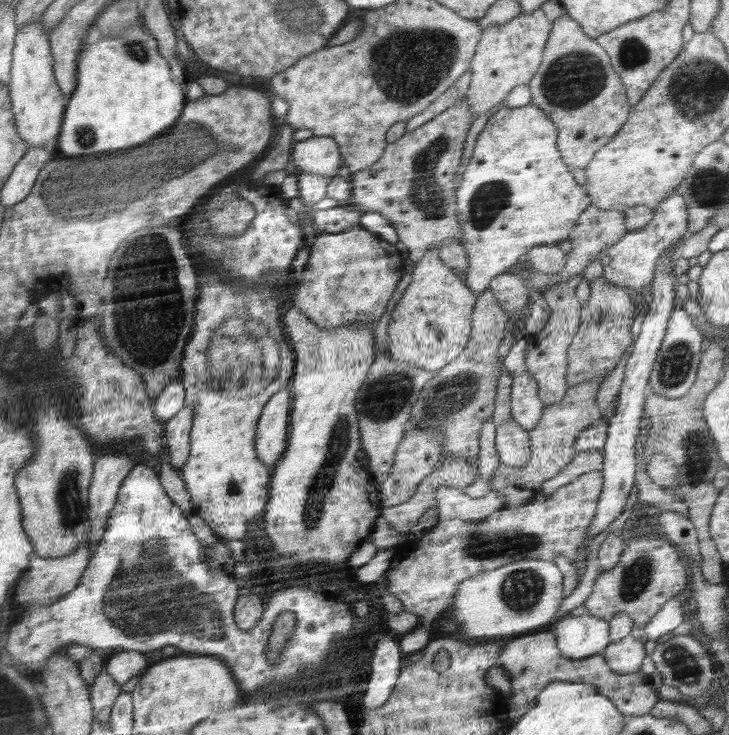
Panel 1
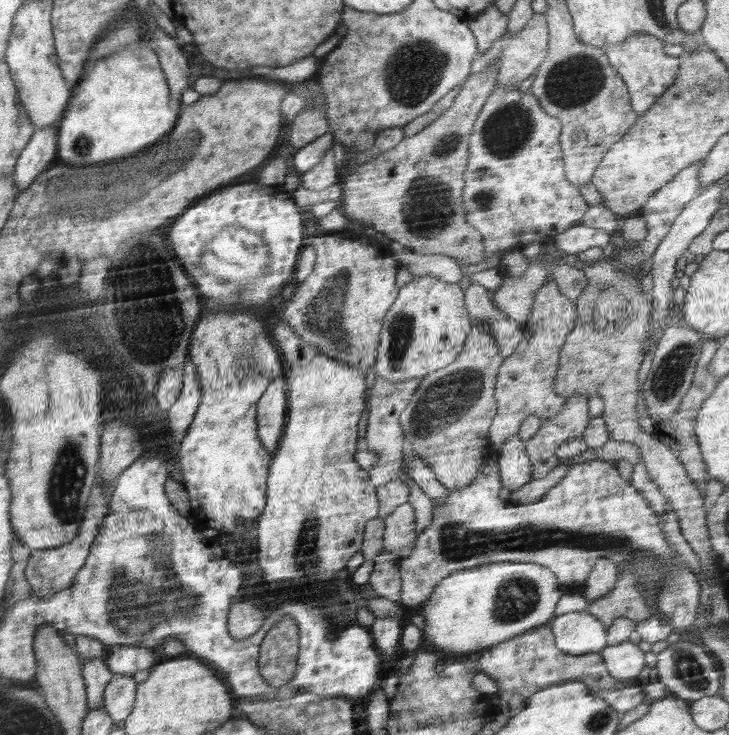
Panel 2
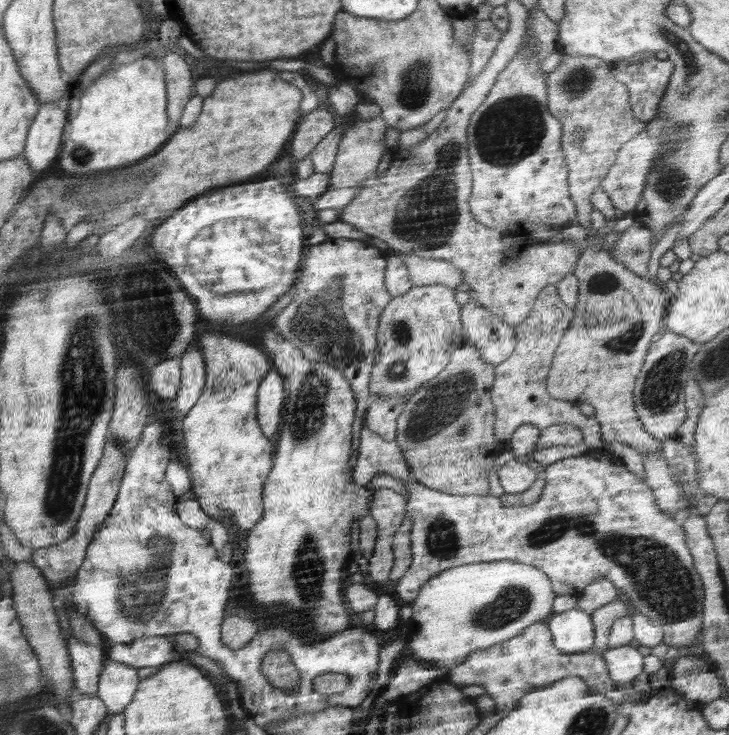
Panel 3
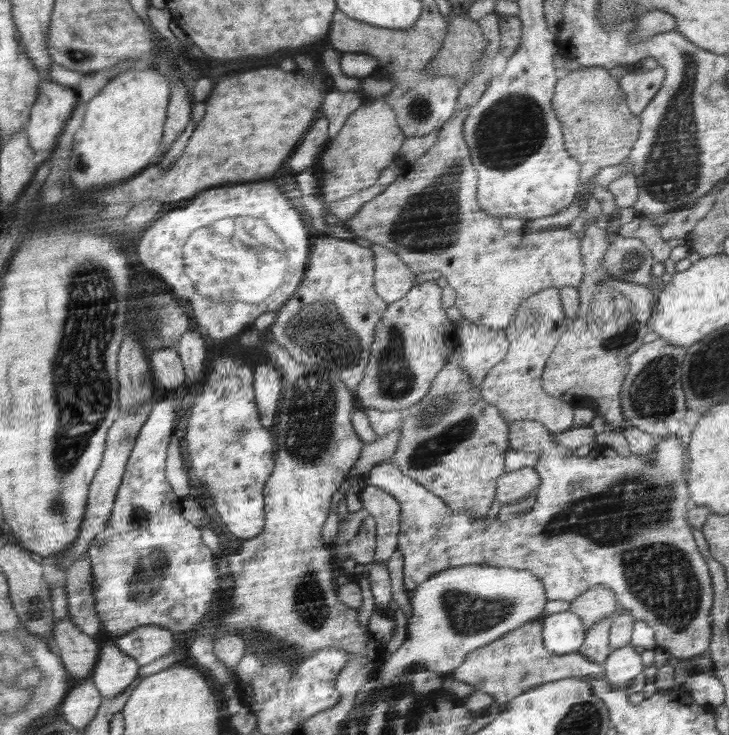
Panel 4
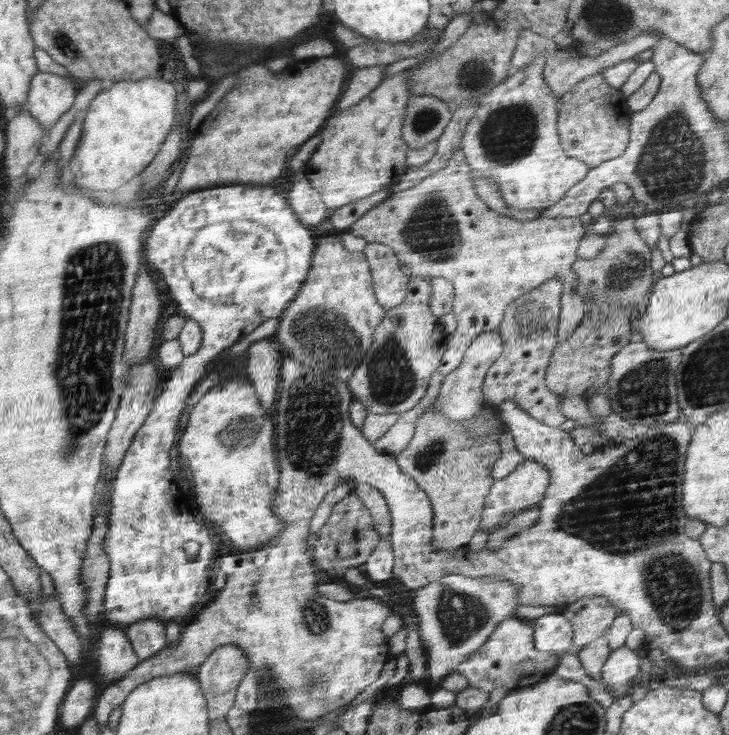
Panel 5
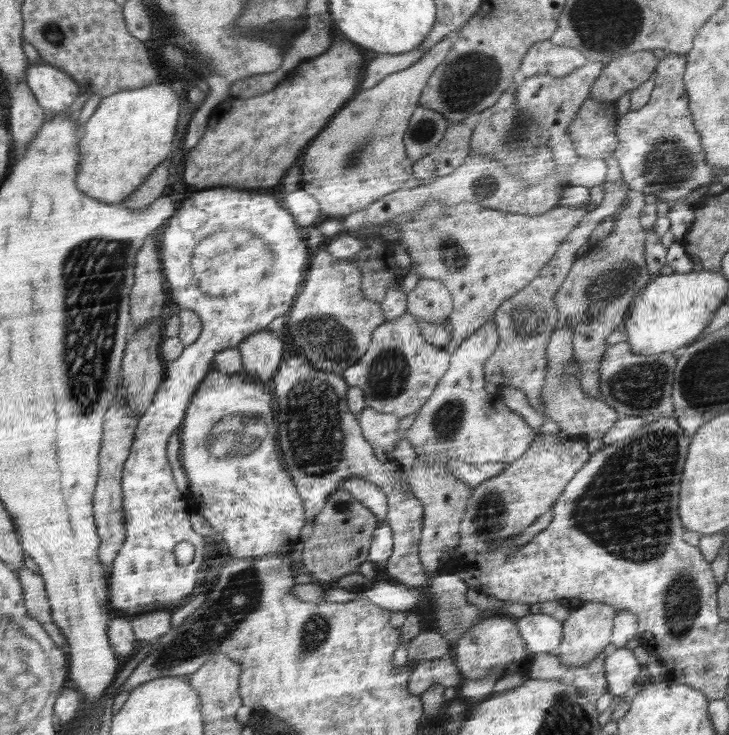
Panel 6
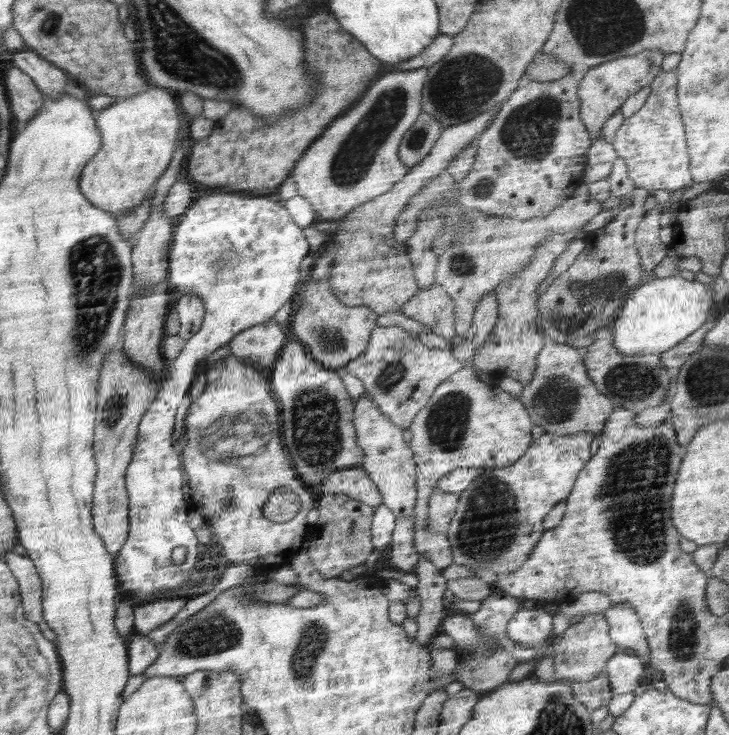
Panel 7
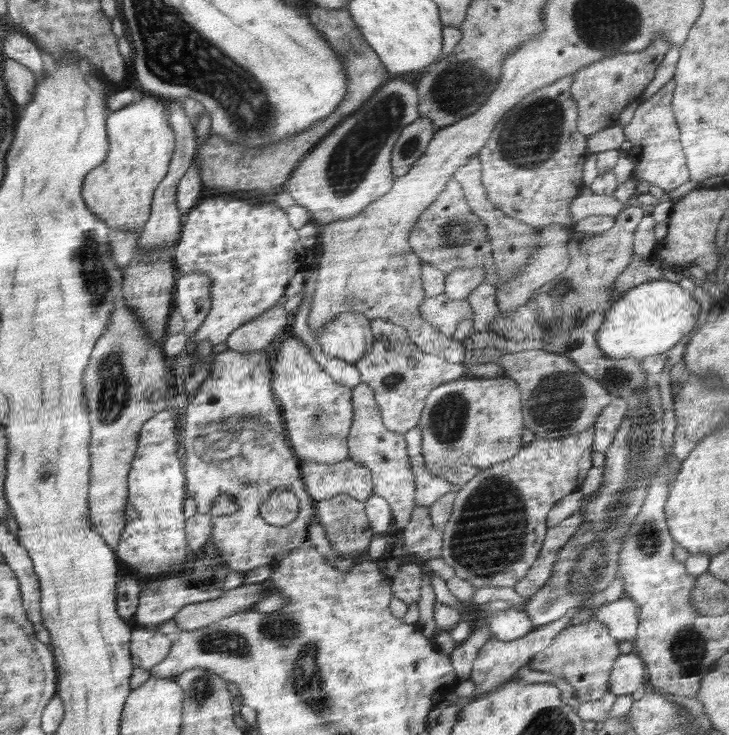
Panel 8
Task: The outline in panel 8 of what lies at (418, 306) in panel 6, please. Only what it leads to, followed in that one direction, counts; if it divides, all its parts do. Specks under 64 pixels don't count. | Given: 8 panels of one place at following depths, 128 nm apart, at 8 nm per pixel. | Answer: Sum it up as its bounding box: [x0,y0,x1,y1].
[420,293,475,337]

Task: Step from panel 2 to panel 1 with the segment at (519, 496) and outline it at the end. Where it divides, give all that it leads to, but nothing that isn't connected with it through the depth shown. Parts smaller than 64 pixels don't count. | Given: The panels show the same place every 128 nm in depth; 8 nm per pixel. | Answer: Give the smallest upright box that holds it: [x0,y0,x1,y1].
[538,449,603,496]

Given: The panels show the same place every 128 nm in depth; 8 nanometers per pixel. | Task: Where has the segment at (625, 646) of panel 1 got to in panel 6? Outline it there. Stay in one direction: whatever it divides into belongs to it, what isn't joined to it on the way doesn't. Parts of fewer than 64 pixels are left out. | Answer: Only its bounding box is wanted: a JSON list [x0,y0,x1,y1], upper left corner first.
[606,647,640,697]

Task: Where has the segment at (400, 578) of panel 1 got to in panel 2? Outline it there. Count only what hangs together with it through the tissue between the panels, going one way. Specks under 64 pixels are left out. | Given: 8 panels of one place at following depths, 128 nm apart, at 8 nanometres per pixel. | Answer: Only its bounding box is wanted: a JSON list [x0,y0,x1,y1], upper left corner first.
[399,455,700,633]

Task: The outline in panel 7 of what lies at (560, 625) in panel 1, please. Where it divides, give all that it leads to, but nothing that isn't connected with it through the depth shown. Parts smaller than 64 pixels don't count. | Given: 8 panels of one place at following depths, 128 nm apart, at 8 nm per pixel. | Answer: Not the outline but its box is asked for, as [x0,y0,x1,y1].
[507,607,552,648]

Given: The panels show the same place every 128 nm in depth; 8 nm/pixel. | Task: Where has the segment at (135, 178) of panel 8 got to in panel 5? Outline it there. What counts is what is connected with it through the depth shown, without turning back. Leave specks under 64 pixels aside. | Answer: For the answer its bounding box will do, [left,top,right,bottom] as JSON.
[70,76,174,193]

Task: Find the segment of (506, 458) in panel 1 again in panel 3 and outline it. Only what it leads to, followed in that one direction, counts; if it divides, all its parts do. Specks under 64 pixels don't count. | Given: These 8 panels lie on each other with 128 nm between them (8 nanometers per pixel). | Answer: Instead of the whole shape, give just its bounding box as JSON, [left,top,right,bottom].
[498,460,538,494]

